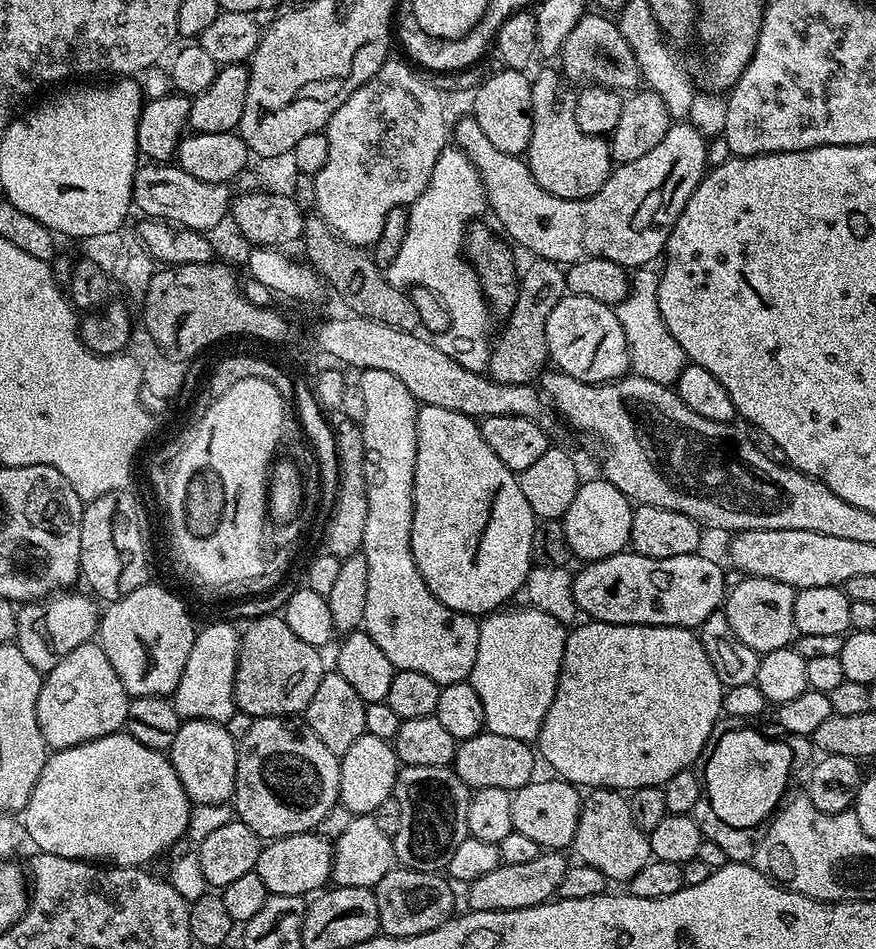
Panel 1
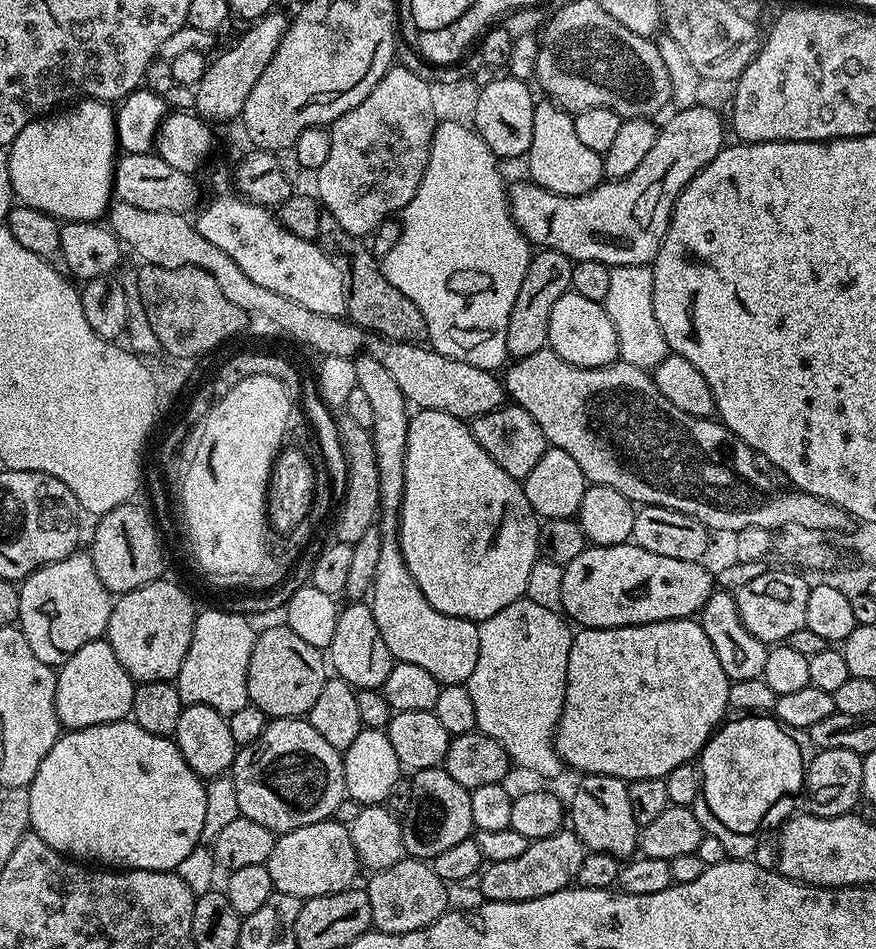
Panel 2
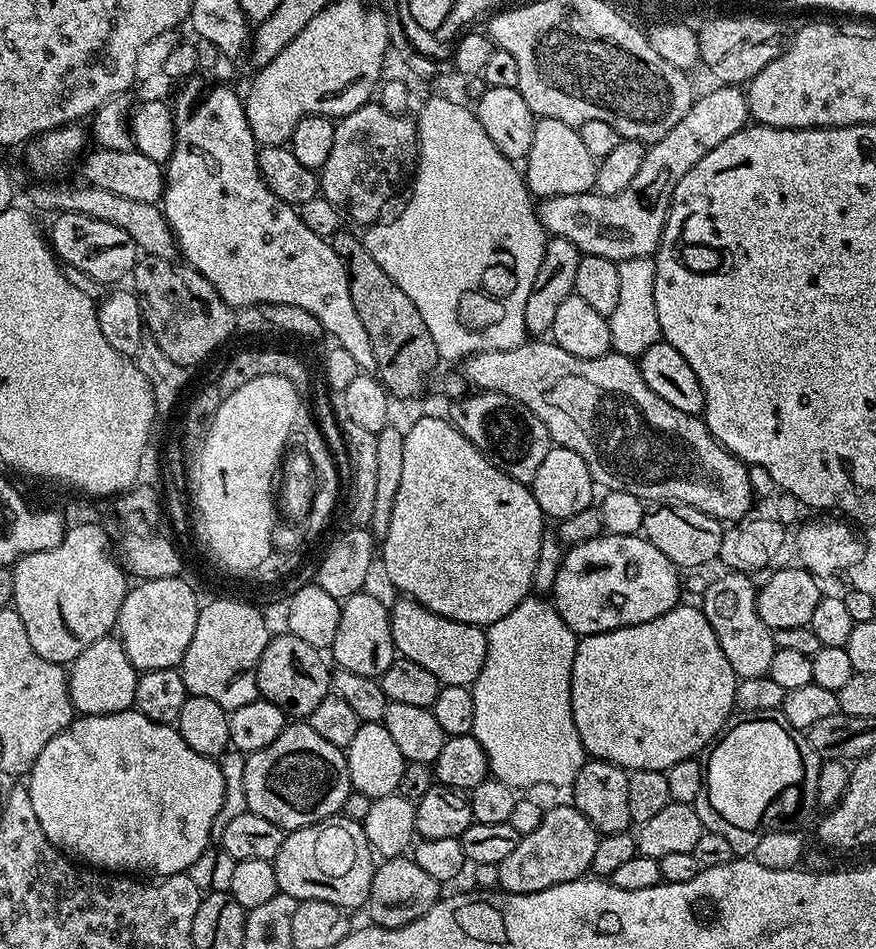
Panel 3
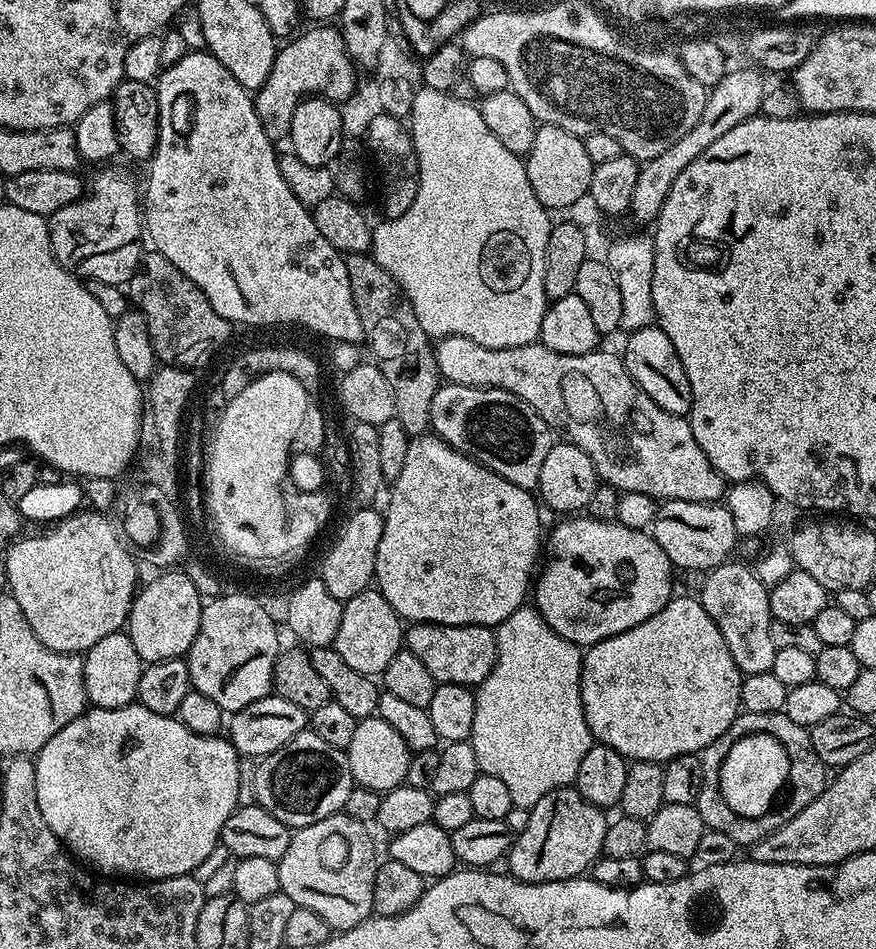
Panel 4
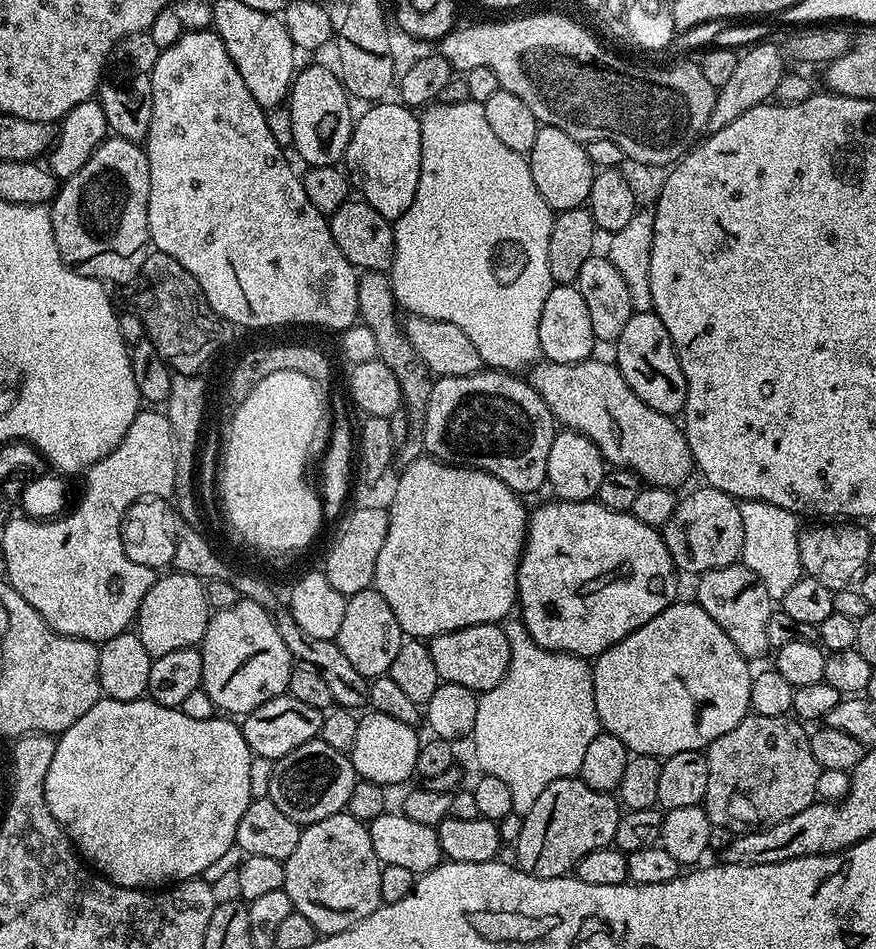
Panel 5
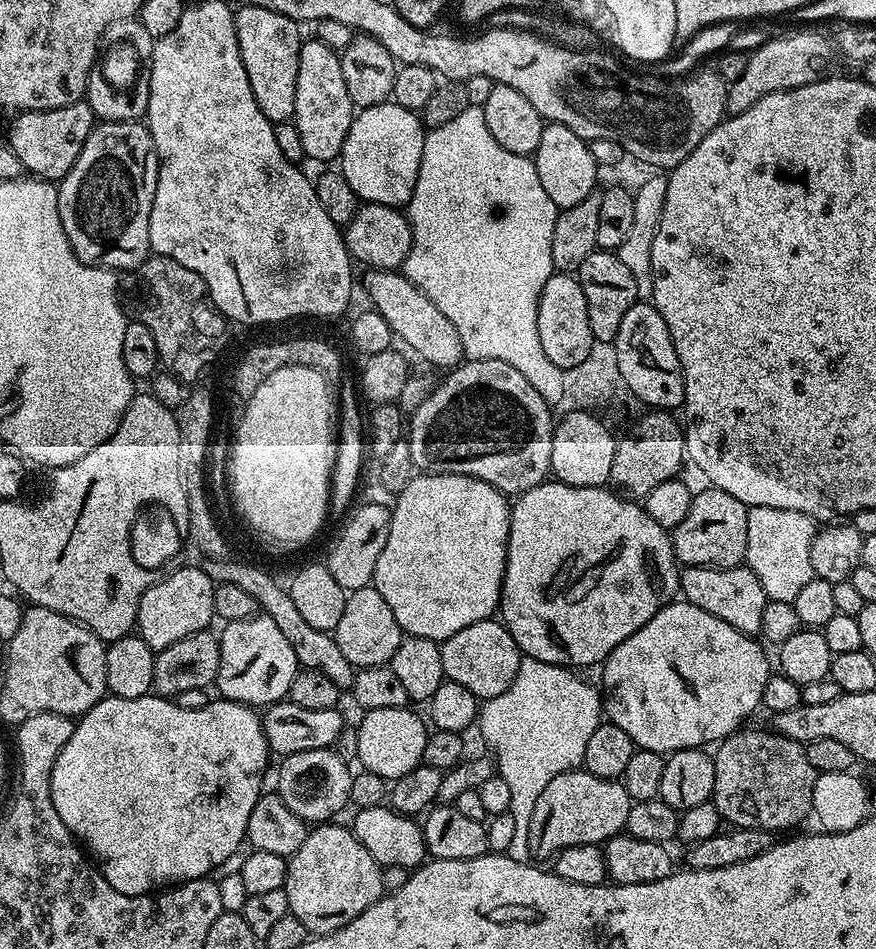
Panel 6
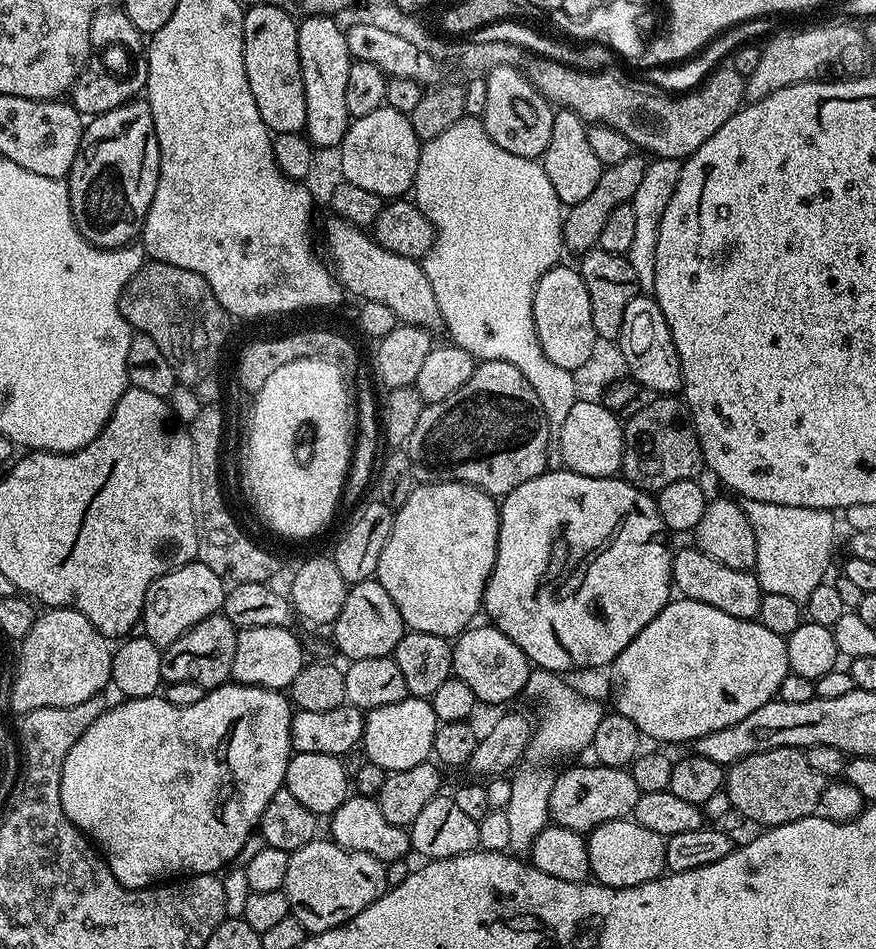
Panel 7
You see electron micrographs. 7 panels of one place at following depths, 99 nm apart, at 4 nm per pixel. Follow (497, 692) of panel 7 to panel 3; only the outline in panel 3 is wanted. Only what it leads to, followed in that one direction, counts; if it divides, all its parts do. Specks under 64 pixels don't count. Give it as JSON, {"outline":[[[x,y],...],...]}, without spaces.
{"outline":[[[400,598],[396,605],[393,603],[388,617],[397,653],[430,670],[441,685],[471,686],[478,678],[478,670],[482,670],[482,662],[486,662],[486,631],[481,625],[439,616],[411,598]]]}

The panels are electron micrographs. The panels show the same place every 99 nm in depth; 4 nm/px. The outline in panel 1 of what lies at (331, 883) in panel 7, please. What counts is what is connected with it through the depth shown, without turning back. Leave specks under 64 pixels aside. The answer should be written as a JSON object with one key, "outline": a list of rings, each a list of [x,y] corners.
{"outline":[[[315,831],[270,840],[260,849],[255,872],[258,878],[262,878],[262,882],[266,882],[271,895],[294,894],[307,897],[308,892],[319,893],[331,881],[333,847],[333,841]]]}

